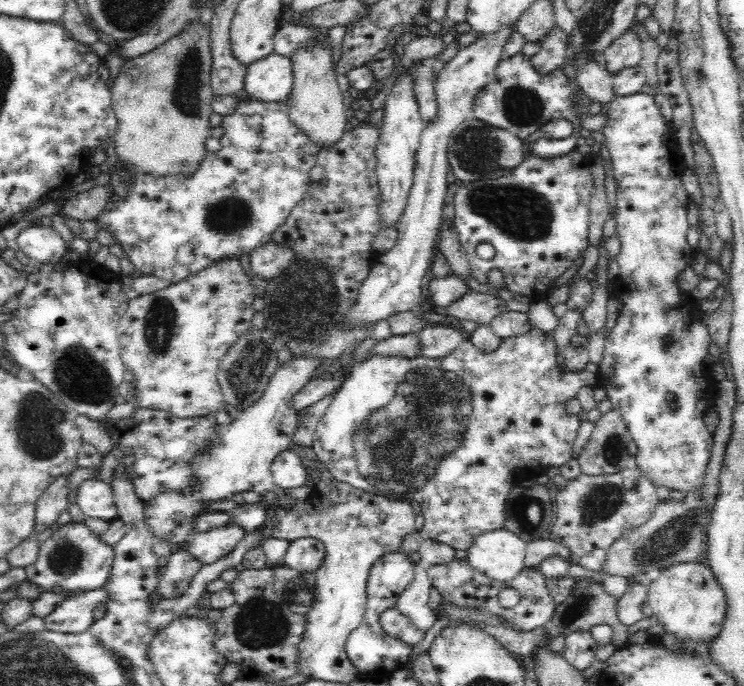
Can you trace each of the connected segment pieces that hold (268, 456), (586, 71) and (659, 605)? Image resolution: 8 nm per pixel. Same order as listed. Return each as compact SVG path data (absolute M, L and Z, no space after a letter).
M294 355L287 365L278 366L260 402L248 406L231 425L219 424L216 444L206 454L192 460L192 469L197 478L192 490L156 496L145 508L147 524L153 529L156 541L165 538L170 543L181 543L190 539L194 520L200 514L208 513L204 506L210 500L229 500L230 496L247 491L263 494L280 490L269 468L274 457L289 448L296 431L299 413L289 408L289 400L301 386L310 382L309 374L320 361Z
M586 59L576 69L577 85L594 102L610 102L614 98L612 75L595 59Z
M693 561L676 563L659 570L656 580L649 583L647 604L679 641L712 641L718 636L726 616L726 595L710 566Z

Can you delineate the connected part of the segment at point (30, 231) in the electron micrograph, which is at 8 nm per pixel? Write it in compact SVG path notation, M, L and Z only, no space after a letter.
M32 225L21 230L17 236L19 248L31 263L60 263L69 252L66 243L53 227Z

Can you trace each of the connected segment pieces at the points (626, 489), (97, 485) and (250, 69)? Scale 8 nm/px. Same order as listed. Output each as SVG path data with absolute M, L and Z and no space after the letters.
M640 467L600 476L582 473L578 479L568 481L566 486L558 486L559 492L554 502L558 520L548 531L549 538L558 545L566 546L578 559L595 548L606 550L622 531L650 518L659 502L656 487Z
M95 478L84 480L78 486L75 503L87 518L100 518L109 522L118 519L111 486Z
M263 56L246 68L243 89L249 98L265 103L285 101L292 89L293 71L287 56Z

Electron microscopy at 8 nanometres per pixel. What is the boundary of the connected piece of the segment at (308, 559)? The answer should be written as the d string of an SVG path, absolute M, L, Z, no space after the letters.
M311 537L293 540L283 557L283 566L290 569L315 573L324 560L324 545Z

